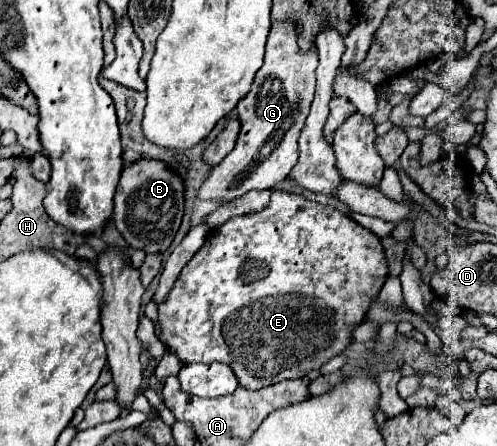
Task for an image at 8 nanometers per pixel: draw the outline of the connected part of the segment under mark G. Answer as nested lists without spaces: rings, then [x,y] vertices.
[[[292,18],[272,22],[272,30],[266,42],[264,66],[258,70],[250,92],[238,102],[236,112],[242,122],[236,148],[212,168],[208,180],[202,184],[192,224],[204,222],[204,218],[220,204],[230,202],[250,190],[274,188],[284,180],[298,162],[298,134],[310,112],[314,100],[314,70],[318,66],[318,52],[312,46],[308,52],[298,48],[298,26]]]

